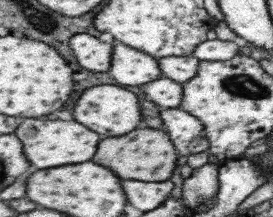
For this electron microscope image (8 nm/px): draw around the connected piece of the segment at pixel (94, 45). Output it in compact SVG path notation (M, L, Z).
M77 34L71 40L71 48L79 62L91 70L109 70L113 64L113 46L101 42L97 36L91 34Z

